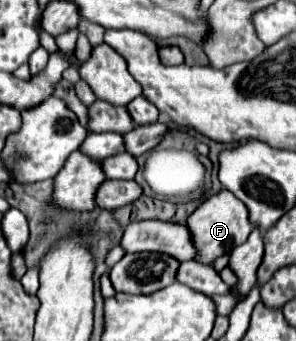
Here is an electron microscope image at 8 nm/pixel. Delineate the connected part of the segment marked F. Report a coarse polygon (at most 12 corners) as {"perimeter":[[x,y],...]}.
{"perimeter":[[226,188],[190,216],[196,262],[240,246],[254,226]]}

